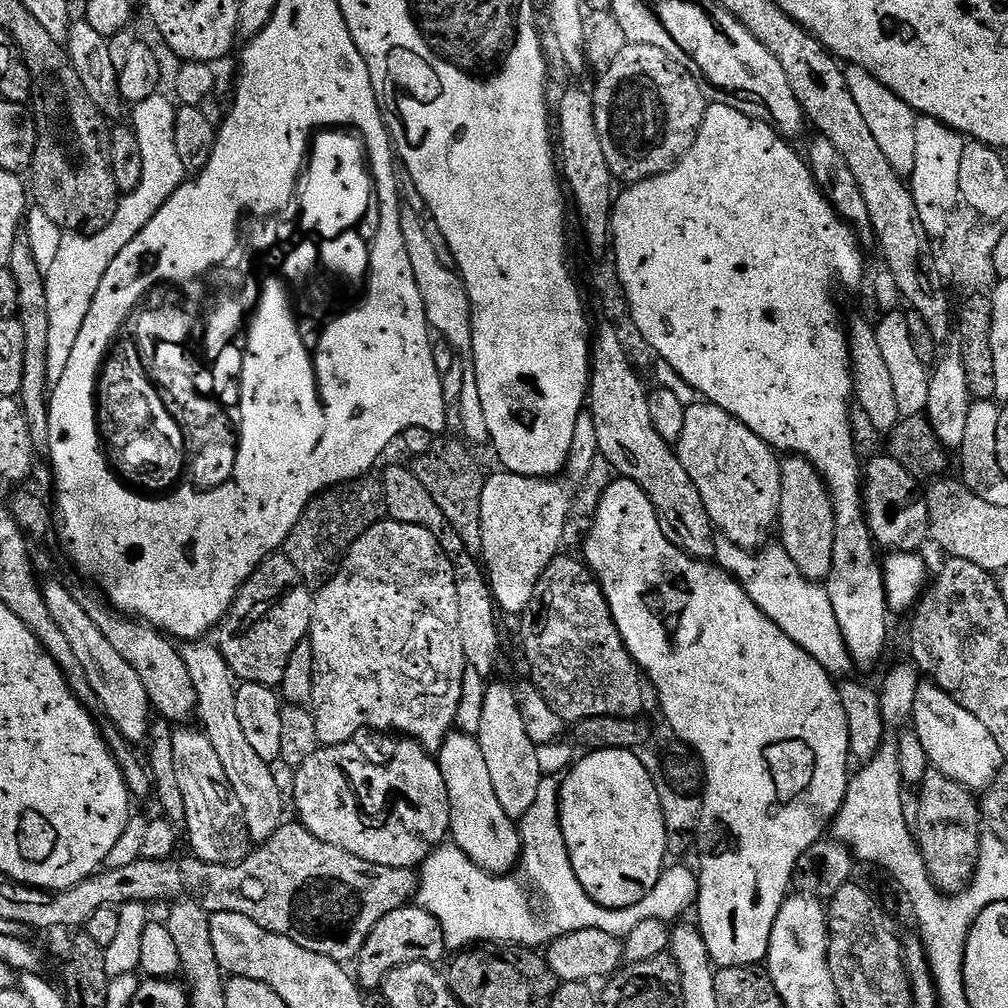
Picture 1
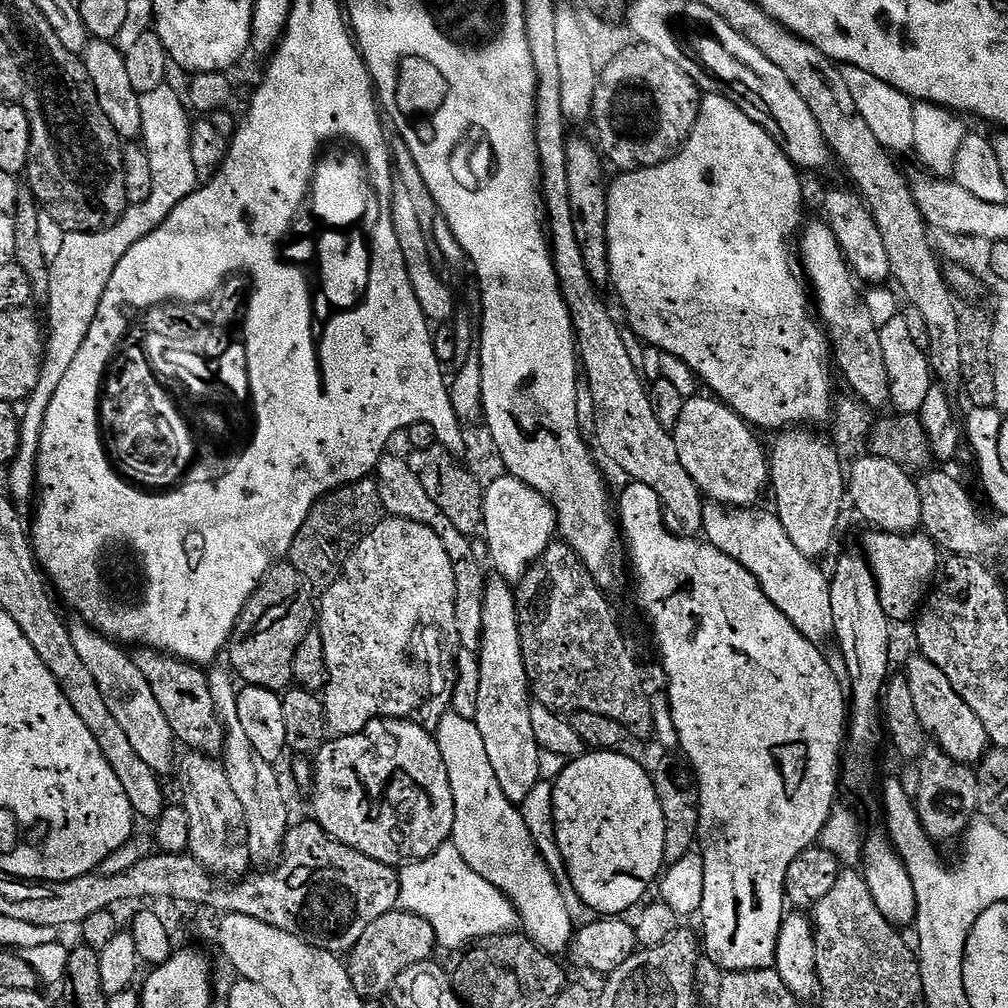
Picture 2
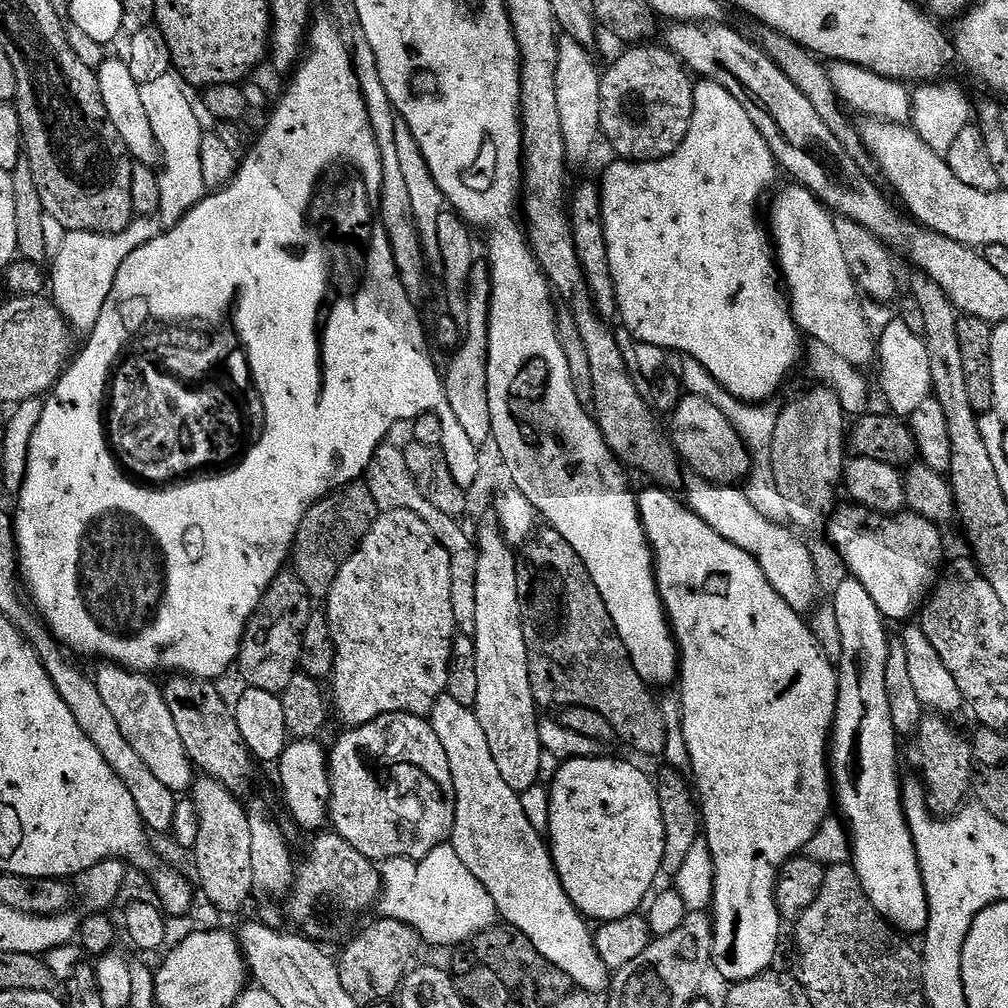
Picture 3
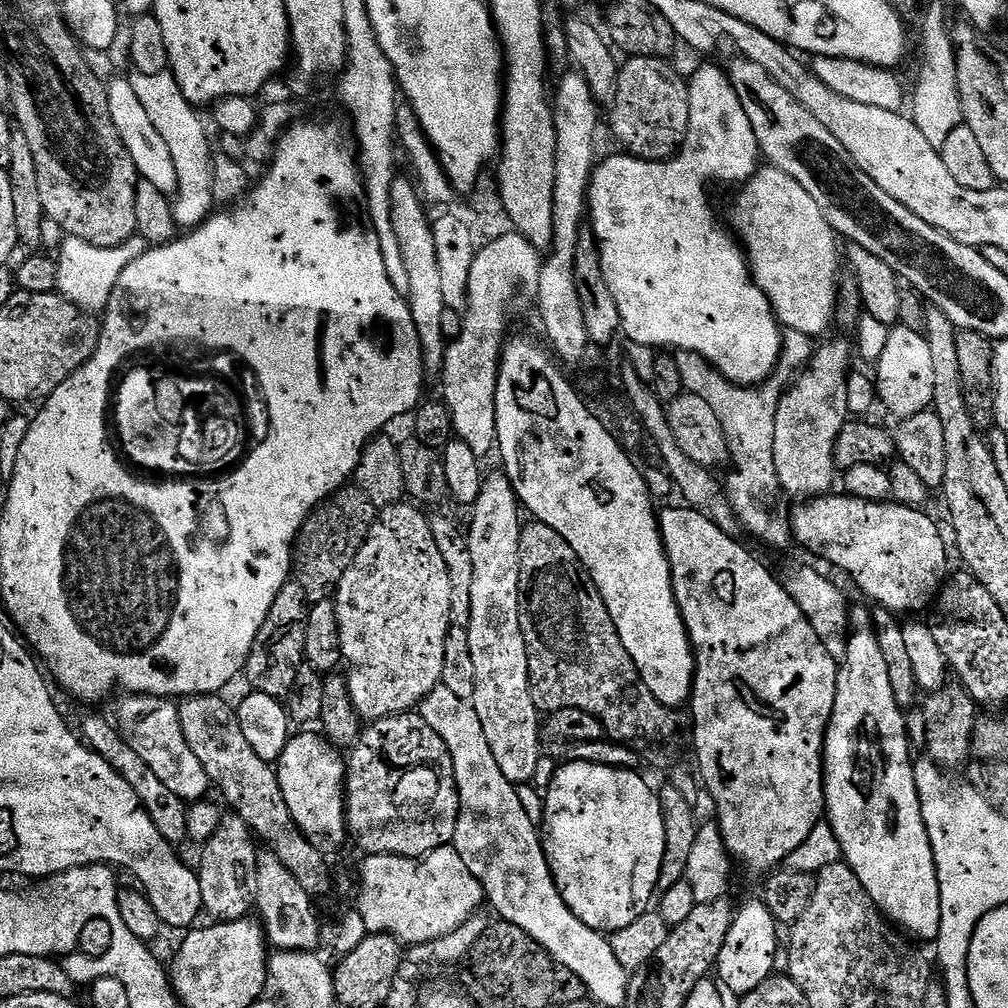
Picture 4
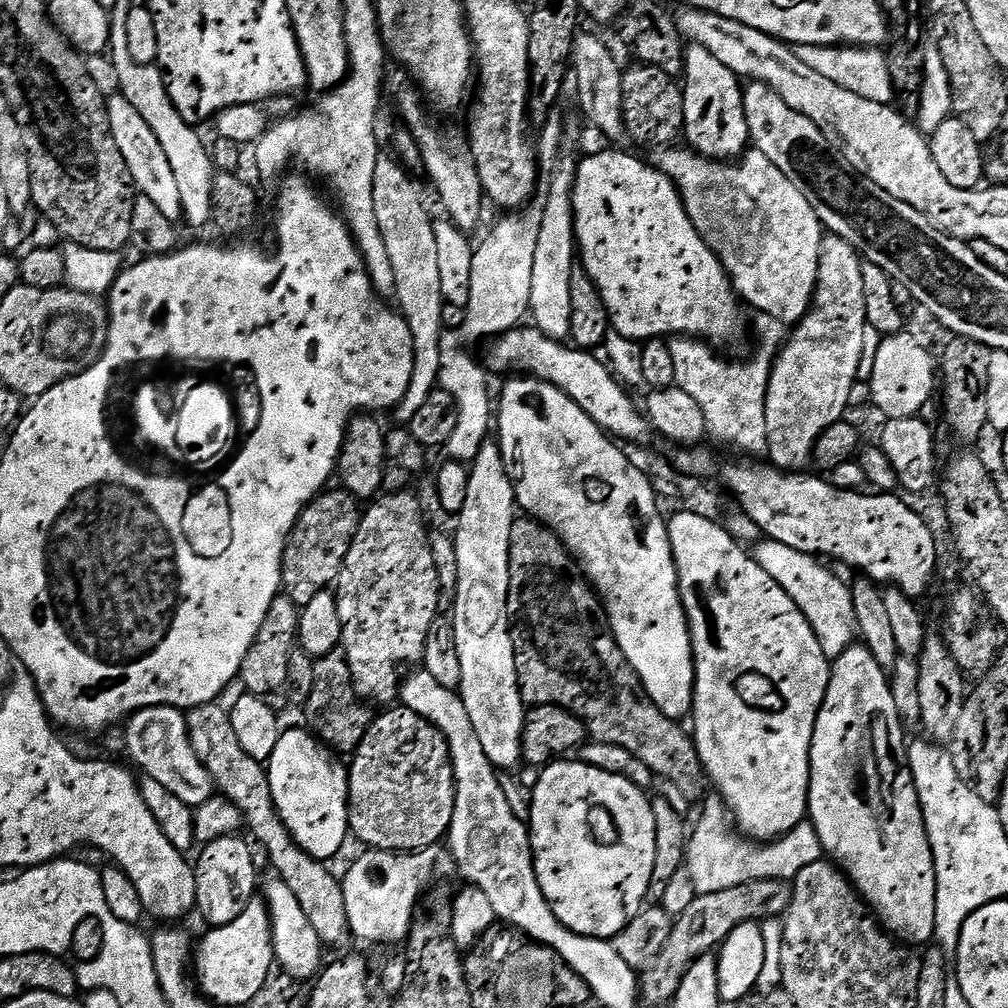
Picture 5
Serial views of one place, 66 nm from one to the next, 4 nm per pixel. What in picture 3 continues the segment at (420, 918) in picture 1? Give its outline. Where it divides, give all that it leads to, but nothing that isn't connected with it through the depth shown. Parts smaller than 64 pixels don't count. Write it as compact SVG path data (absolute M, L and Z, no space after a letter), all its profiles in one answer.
M376 918L369 928L362 928L351 937L352 941L349 939L343 945L344 953L338 956L342 986L346 994L350 994L350 998L354 998L360 1006L376 1004L379 1000L390 999L391 996L393 999L404 983L404 977L413 967L412 959L415 958L416 951L422 948L420 935L397 920Z

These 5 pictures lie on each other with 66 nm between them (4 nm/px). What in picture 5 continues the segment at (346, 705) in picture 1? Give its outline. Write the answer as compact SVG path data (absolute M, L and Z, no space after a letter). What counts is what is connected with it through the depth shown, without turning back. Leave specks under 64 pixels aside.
M401 490L384 494L367 505L360 517L360 528L350 546L350 554L340 571L336 592L338 618L342 618L342 651L352 670L356 694L365 701L377 700L384 704L380 706L391 705L399 697L402 689L400 667L403 664L419 665L423 661L424 647L440 608L438 557L432 550L430 531L424 525L424 512L410 493Z

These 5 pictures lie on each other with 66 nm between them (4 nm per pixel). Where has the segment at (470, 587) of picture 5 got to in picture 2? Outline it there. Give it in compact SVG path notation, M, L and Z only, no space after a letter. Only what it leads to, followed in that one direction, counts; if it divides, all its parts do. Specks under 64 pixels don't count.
M492 578L485 583L482 642L478 653L482 682L478 682L478 714L475 722L486 745L490 766L494 766L494 774L498 774L502 794L506 794L512 804L523 806L530 790L541 783L542 753L530 723L533 701L530 699L530 685L522 654L517 603L517 593L509 581Z

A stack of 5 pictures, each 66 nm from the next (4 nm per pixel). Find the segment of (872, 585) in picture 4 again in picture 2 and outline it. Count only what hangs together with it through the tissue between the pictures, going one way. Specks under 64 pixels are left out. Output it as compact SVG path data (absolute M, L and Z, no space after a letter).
M868 530L864 536L862 552L869 567L872 568L882 610L888 615L889 621L908 619L911 621L920 611L926 599L926 589L933 583L938 572L938 565L942 560L935 542L926 534Z

